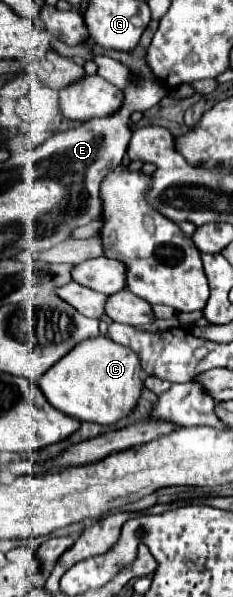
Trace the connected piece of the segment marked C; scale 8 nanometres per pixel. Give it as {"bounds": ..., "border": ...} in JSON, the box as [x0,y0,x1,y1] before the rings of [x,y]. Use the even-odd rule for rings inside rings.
{"bounds":[39,336,143,424],"border":[[[97,336],[95,340],[85,340],[77,344],[43,380],[39,380],[41,392],[47,396],[49,404],[59,412],[77,418],[79,422],[95,424],[115,424],[121,418],[127,418],[143,390],[141,378],[141,358],[127,346],[121,346],[107,336]]]}

